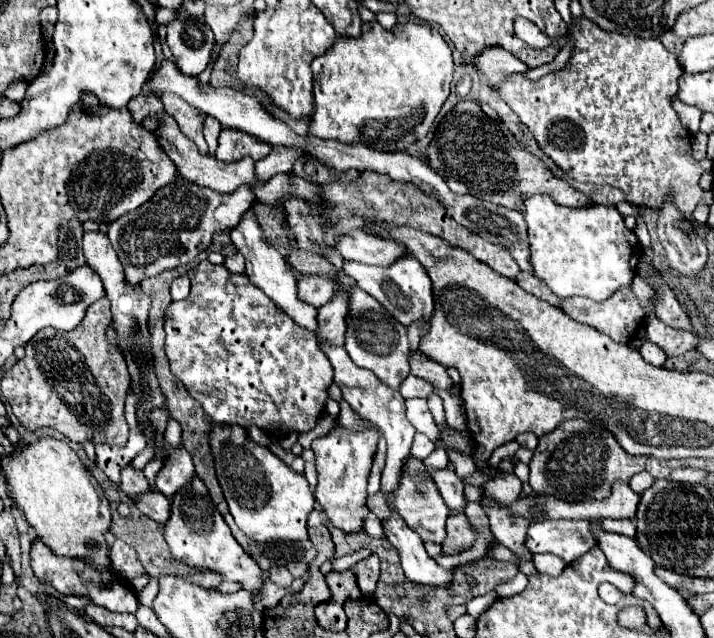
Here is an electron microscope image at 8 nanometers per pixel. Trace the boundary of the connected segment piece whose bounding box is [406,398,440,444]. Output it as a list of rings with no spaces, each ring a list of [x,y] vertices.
[[[408,398],[406,400],[406,418],[418,432],[426,434],[434,444],[440,444],[440,430],[428,410],[426,398]]]

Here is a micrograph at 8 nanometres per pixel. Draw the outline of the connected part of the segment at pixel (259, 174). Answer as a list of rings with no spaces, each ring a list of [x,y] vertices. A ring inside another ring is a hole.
[[[274,146],[272,152],[268,156],[264,156],[262,160],[256,162],[256,178],[258,182],[272,178],[276,174],[287,173],[292,171],[293,164],[298,156],[302,156],[300,152],[294,152],[292,148],[280,148],[280,146]]]

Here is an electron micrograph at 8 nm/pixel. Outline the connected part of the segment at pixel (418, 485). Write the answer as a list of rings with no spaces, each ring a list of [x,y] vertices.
[[[410,458],[404,472],[402,472],[402,480],[400,480],[400,488],[388,496],[384,492],[378,492],[374,496],[368,498],[368,508],[378,516],[378,518],[386,518],[390,510],[398,510],[398,514],[406,520],[406,524],[420,534],[422,540],[432,540],[442,544],[444,536],[446,536],[446,518],[448,518],[448,506],[444,504],[444,500],[440,500],[440,494],[436,492],[436,486],[432,484],[432,478],[428,476],[428,470],[424,466],[422,460]]]

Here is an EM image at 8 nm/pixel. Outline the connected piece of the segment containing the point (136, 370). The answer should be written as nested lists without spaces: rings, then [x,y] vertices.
[[[96,230],[96,232],[84,232],[84,256],[86,256],[86,264],[98,272],[98,276],[102,278],[102,284],[106,288],[106,296],[112,302],[112,318],[114,318],[114,326],[118,332],[118,340],[120,340],[120,348],[124,350],[126,356],[126,364],[128,364],[128,372],[132,378],[132,388],[138,392],[138,396],[142,398],[138,404],[138,412],[136,416],[140,420],[144,420],[146,424],[150,424],[148,420],[148,412],[152,408],[160,408],[166,406],[164,394],[160,392],[160,384],[156,380],[156,372],[154,372],[154,364],[152,364],[152,352],[150,352],[150,336],[148,336],[148,310],[150,310],[150,298],[140,290],[140,286],[130,286],[124,280],[124,270],[122,264],[110,244],[108,234]]]

